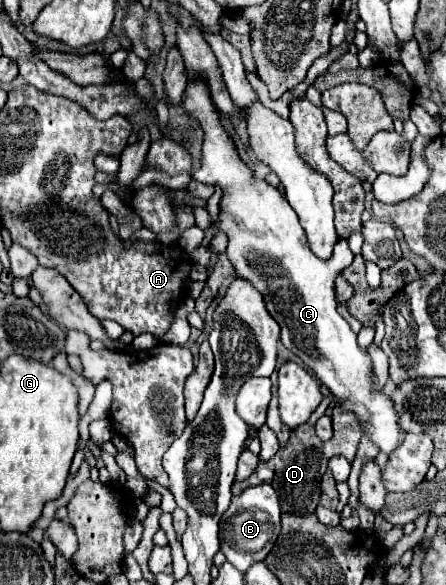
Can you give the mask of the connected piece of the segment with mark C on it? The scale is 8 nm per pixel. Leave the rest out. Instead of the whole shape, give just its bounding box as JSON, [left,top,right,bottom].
[192,112,404,454]

